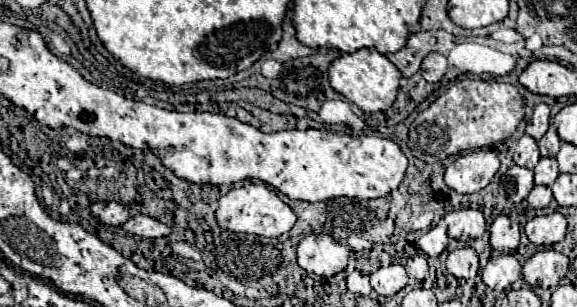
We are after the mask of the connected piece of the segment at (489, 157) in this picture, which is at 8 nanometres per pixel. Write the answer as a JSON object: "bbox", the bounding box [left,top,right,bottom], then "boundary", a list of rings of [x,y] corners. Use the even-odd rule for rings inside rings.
{"bbox":[445,150,499,194],"boundary":[[[493,150],[467,152],[447,166],[445,184],[459,194],[473,194],[493,180],[499,166],[499,156]]]}

